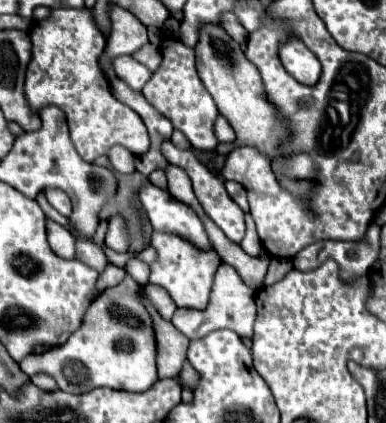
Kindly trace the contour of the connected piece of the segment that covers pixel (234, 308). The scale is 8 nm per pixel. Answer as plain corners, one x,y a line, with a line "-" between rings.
221,264
214,277
209,306
205,310
177,308
171,322
176,328
180,328
180,331
189,340
207,336
209,332
219,330
219,328
229,328
229,330
237,332
241,338
243,336
251,338
253,322
255,322
257,315
255,298
256,292
251,288
247,288
247,284
241,280
237,270
229,264

